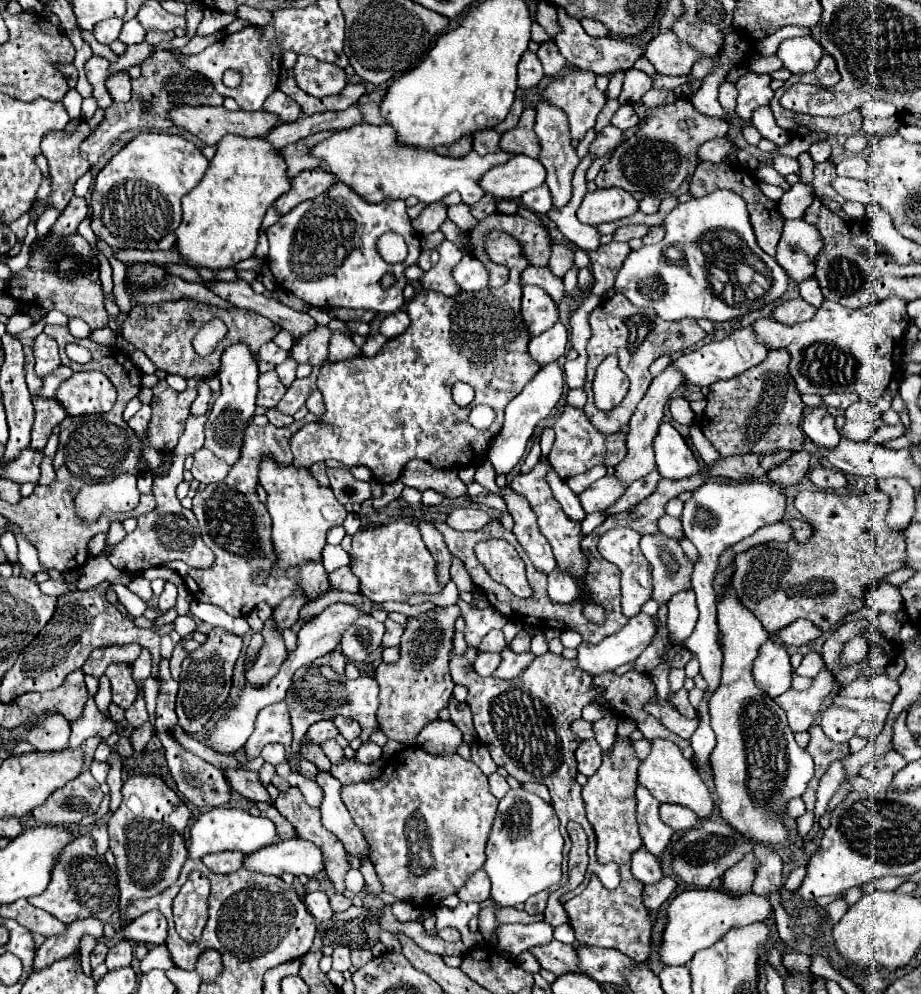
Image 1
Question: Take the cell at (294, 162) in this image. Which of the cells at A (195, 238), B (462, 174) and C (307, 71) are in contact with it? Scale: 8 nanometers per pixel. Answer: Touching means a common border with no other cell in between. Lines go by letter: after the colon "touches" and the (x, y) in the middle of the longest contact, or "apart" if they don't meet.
A: touches (285, 165)
B: touches (315, 145)
C: apart

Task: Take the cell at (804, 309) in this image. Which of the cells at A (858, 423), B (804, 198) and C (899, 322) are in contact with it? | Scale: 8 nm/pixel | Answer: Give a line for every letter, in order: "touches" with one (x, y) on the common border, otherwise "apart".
A: apart
B: apart
C: touches (795, 323)

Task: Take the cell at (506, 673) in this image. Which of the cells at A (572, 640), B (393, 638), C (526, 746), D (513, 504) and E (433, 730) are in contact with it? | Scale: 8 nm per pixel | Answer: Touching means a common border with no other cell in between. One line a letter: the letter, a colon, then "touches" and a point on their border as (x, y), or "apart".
A: apart
B: apart
C: touches (515, 677)
D: apart
E: apart

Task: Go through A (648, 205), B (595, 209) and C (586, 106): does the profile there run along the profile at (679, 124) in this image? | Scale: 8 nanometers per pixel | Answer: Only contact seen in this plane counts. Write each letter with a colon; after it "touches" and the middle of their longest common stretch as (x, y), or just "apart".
A: touches (651, 195)
B: touches (623, 188)
C: apart

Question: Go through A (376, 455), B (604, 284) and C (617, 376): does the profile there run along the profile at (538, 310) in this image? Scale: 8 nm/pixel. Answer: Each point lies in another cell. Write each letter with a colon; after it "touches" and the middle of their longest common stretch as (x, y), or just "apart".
A: touches (521, 316)
B: apart
C: apart

